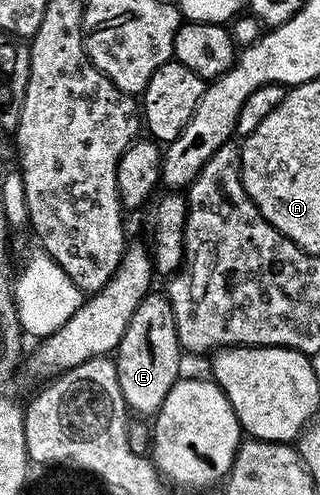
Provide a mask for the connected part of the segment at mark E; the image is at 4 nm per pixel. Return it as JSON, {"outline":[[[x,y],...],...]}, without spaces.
{"outline":[[[157,292],[143,296],[136,312],[132,312],[132,320],[128,320],[128,328],[116,351],[118,383],[127,411],[157,415],[168,392],[179,381],[178,369],[182,366],[182,357],[184,351],[178,345],[170,302]]]}

